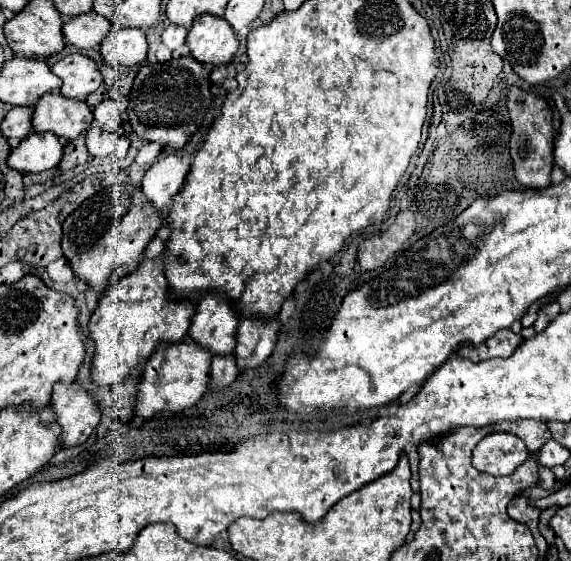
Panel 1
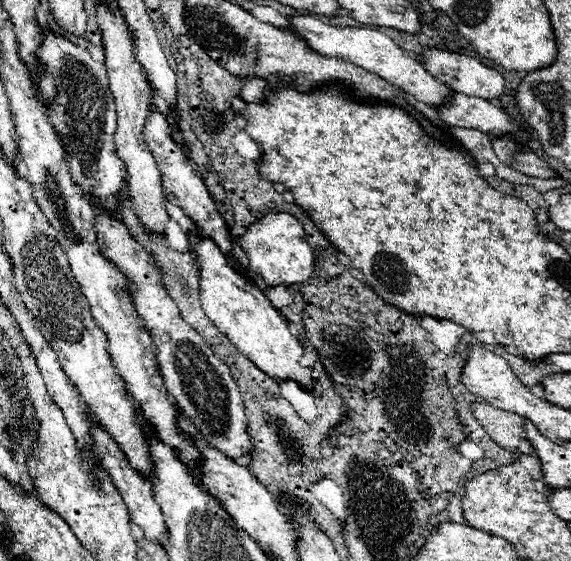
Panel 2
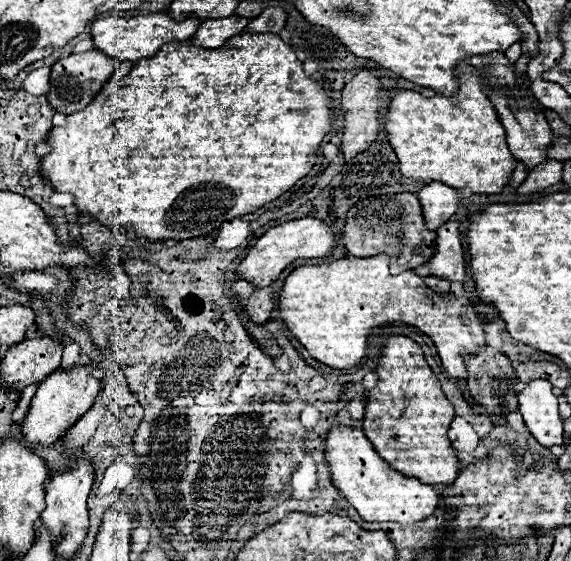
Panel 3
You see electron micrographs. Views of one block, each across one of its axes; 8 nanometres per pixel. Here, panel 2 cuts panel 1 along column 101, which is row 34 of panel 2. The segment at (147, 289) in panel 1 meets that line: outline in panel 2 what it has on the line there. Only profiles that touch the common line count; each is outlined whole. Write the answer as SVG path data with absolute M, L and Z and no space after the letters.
M294 16L292 26L296 30L296 34L306 40L306 44L316 50L322 56L328 58L340 58L340 60L348 60L372 74L378 74L380 78L388 80L390 84L402 88L404 92L410 92L414 98L422 100L424 104L430 104L434 108L446 104L446 96L450 96L452 88L448 84L438 82L436 78L432 78L426 68L422 66L422 62L418 62L414 56L408 56L392 38L388 38L386 34L372 30L372 28L336 28L336 26L328 26L316 18L310 16Z

